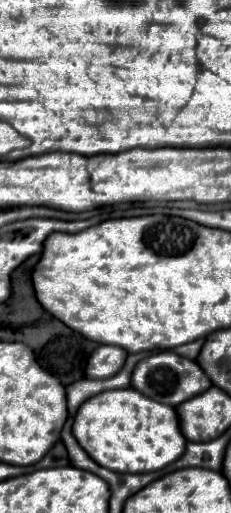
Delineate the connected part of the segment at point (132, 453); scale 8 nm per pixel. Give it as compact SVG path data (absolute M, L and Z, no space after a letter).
M134 388L106 390L88 398L80 404L74 416L72 434L96 464L120 474L162 470L176 462L186 450L186 438L180 432L176 410L136 392Z

